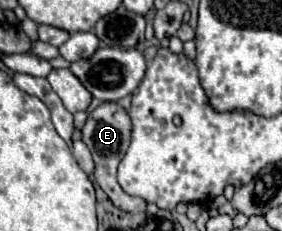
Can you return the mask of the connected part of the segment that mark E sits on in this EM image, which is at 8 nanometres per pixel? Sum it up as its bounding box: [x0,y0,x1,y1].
[82,102,146,212]

